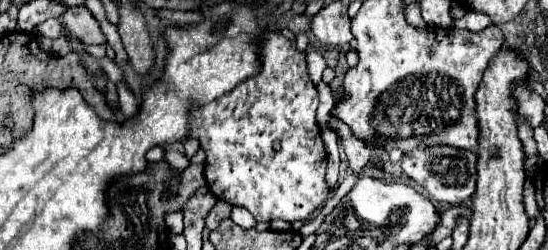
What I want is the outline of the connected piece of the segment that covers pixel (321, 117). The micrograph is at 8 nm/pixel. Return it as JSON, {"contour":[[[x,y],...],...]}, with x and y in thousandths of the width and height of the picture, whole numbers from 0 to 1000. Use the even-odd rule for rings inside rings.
{"contour":[[[593,328],[578,336],[578,368],[582,368],[582,400],[586,400],[582,432],[578,432],[578,496],[593,528],[593,520],[604,520],[600,512],[600,472],[604,472],[608,424],[611,424],[611,384],[608,384],[604,344],[593,336]]]}

